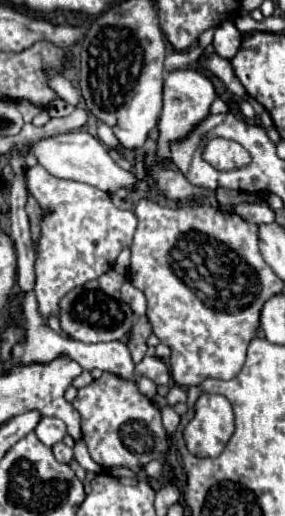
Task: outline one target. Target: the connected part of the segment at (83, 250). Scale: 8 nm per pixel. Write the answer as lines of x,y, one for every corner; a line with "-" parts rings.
38,164
26,170
26,180
28,192
44,212
40,218
40,238
34,242
34,294
42,318
48,322
50,316
60,316
58,304
72,288
106,274
114,266
118,254
130,248
138,222
132,210
116,208
106,192
90,184
54,178

